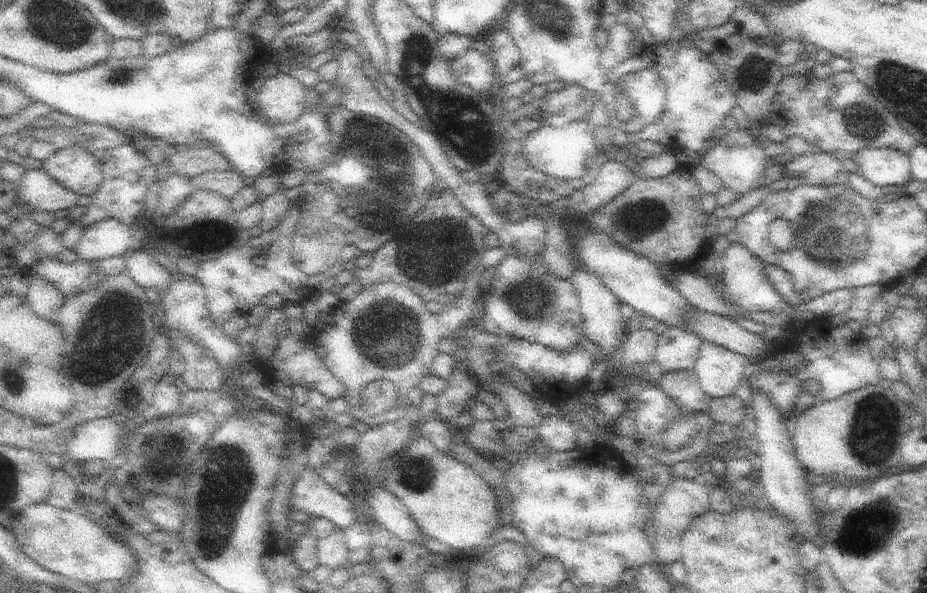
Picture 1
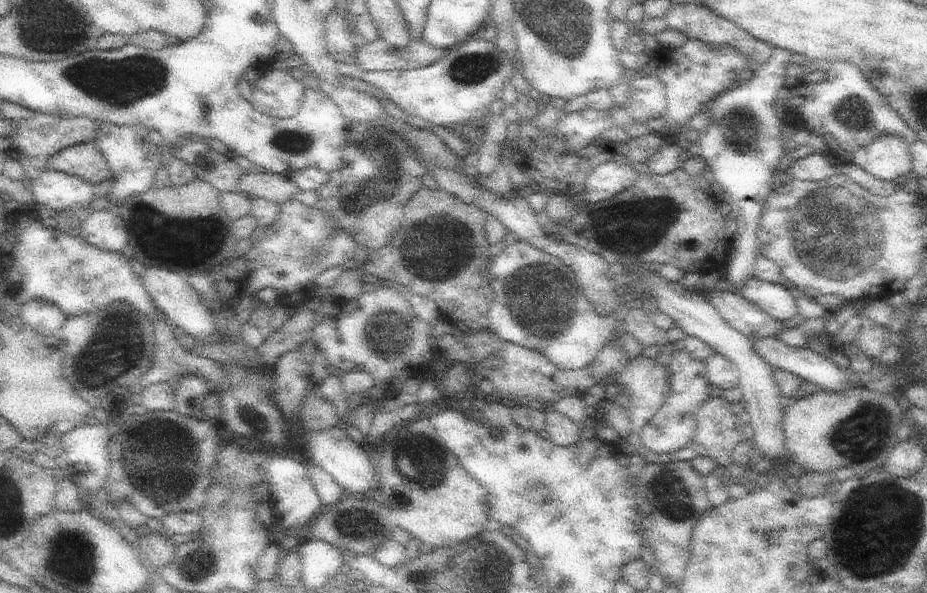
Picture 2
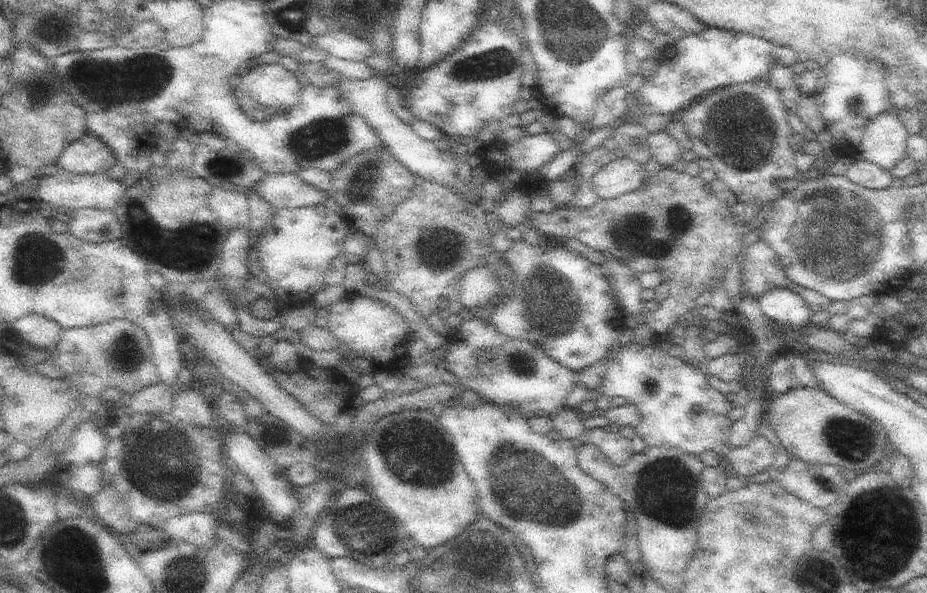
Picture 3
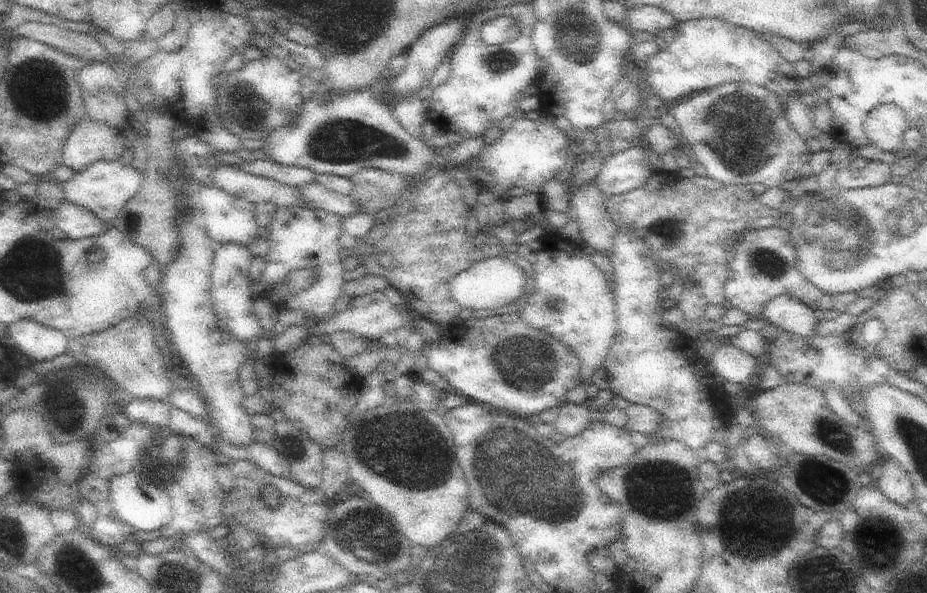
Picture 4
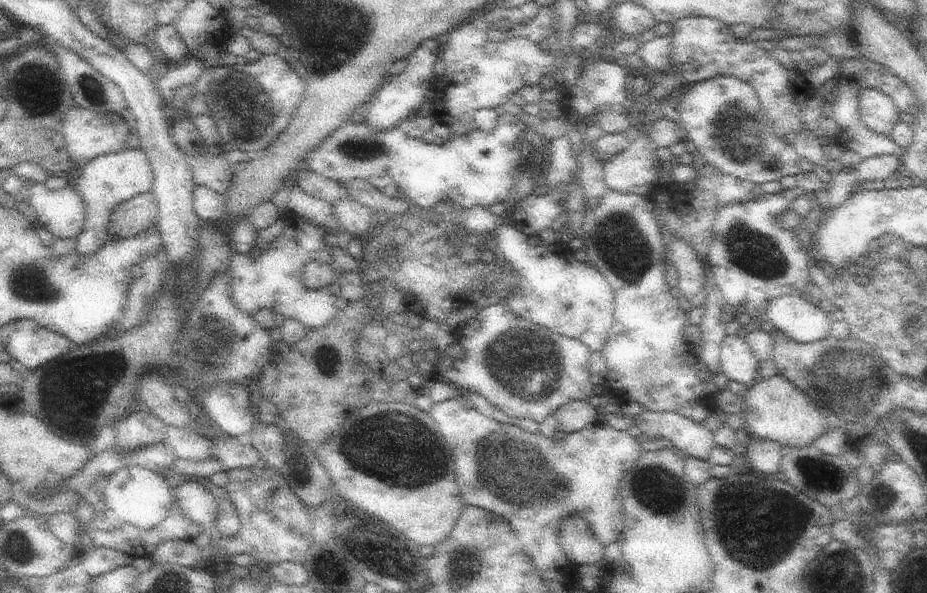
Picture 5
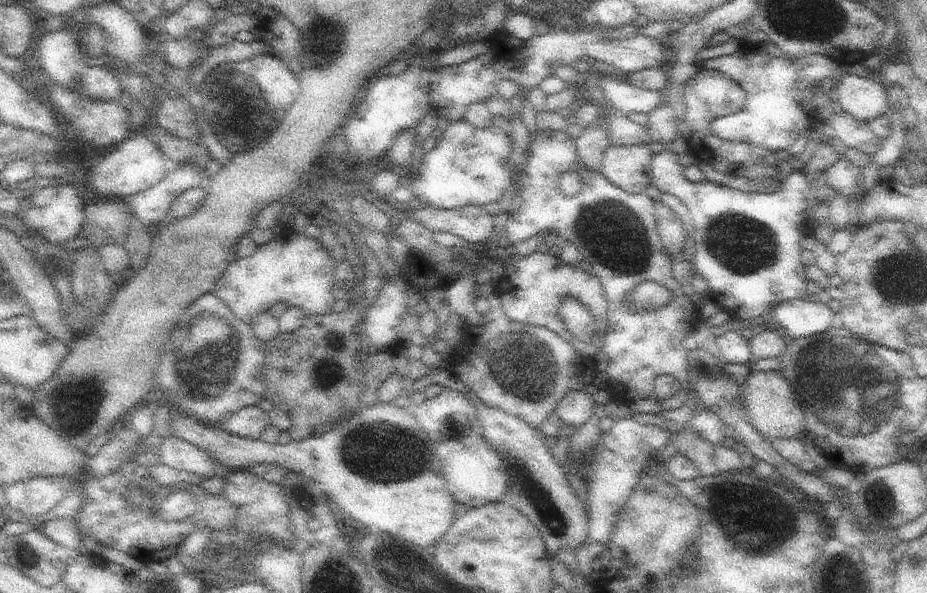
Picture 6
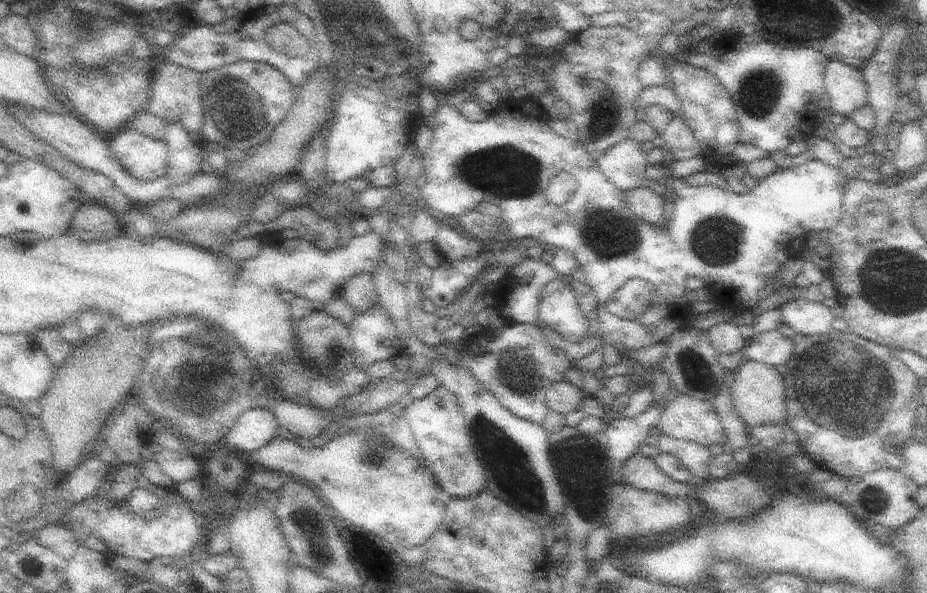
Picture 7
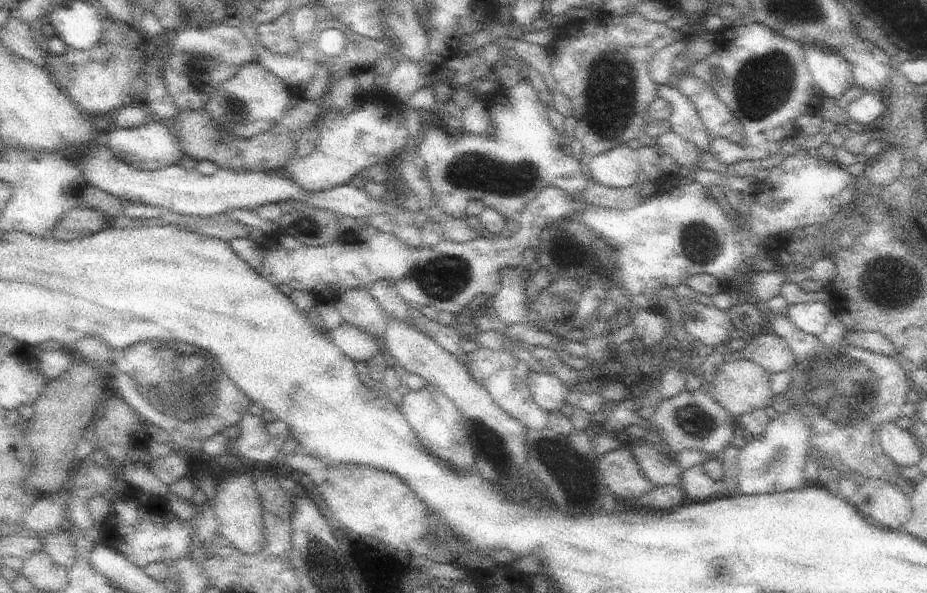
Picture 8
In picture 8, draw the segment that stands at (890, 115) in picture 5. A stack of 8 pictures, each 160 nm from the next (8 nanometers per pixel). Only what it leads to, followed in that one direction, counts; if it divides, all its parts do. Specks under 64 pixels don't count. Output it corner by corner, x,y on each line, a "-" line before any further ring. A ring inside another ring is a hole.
815,43
806,45
806,60
810,72
826,96
837,102
854,86
855,78
850,64
838,53

